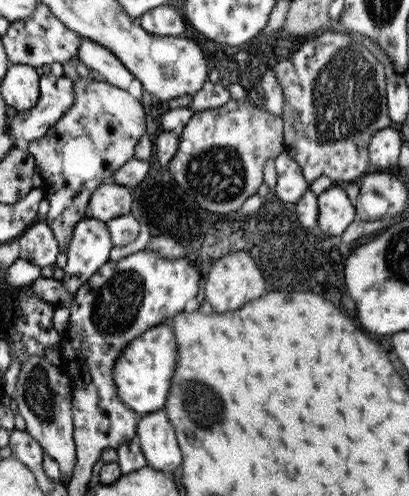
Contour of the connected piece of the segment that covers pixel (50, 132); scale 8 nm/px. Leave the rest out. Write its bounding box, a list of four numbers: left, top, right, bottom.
[23,79,145,251]

